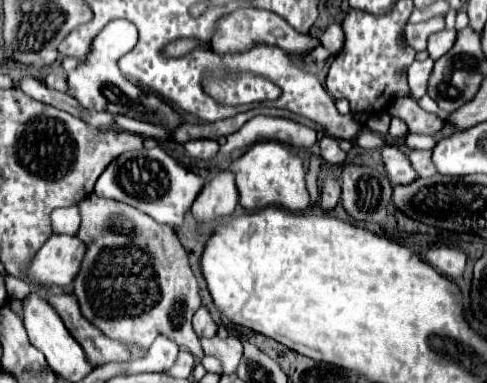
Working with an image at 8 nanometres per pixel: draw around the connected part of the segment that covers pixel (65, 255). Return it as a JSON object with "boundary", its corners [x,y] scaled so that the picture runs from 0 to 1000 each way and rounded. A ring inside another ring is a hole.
{"boundary":[[[105,614],[92,640],[68,666],[68,681],[55,687],[51,697],[51,718],[60,734],[68,739],[109,739],[109,744],[125,744],[125,749],[138,749],[146,744],[150,723],[158,718],[162,708],[162,692],[166,692],[166,676],[170,676],[170,661],[175,661],[175,640],[154,624],[154,619],[138,619],[138,614]]]}

